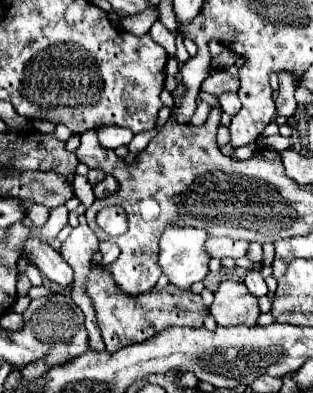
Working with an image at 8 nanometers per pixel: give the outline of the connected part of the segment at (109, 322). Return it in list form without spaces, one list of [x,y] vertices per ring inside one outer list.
[[[103,265],[91,267],[89,279],[87,279],[87,293],[93,299],[97,323],[99,323],[107,353],[115,353],[127,345],[153,339],[159,331],[169,327],[203,327],[203,319],[209,315],[209,309],[205,307],[201,295],[195,295],[191,291],[177,291],[177,287],[173,285],[167,285],[163,291],[153,289],[139,297],[127,297],[117,289],[113,279],[105,275]]]

